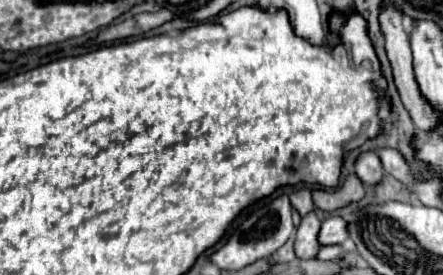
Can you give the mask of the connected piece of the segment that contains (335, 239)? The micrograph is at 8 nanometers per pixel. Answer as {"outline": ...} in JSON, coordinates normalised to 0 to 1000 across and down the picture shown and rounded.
{"outline":[[[740,789],[727,804],[727,825],[718,840],[718,884],[722,891],[767,891],[781,862],[781,804],[772,789]]]}

